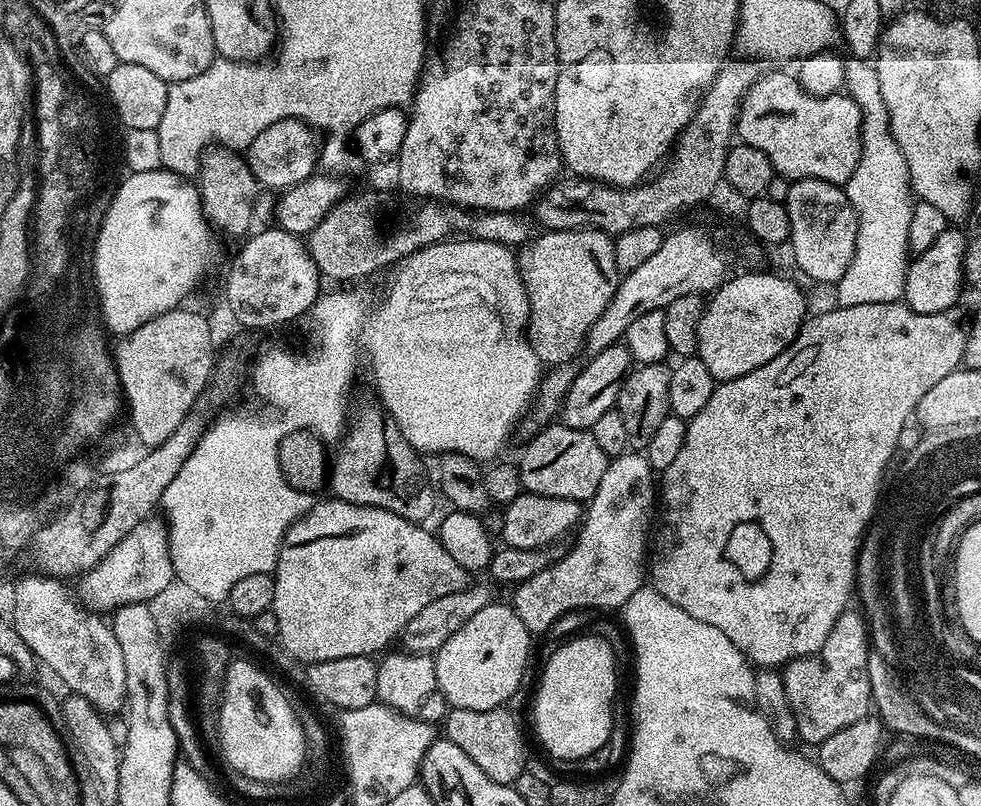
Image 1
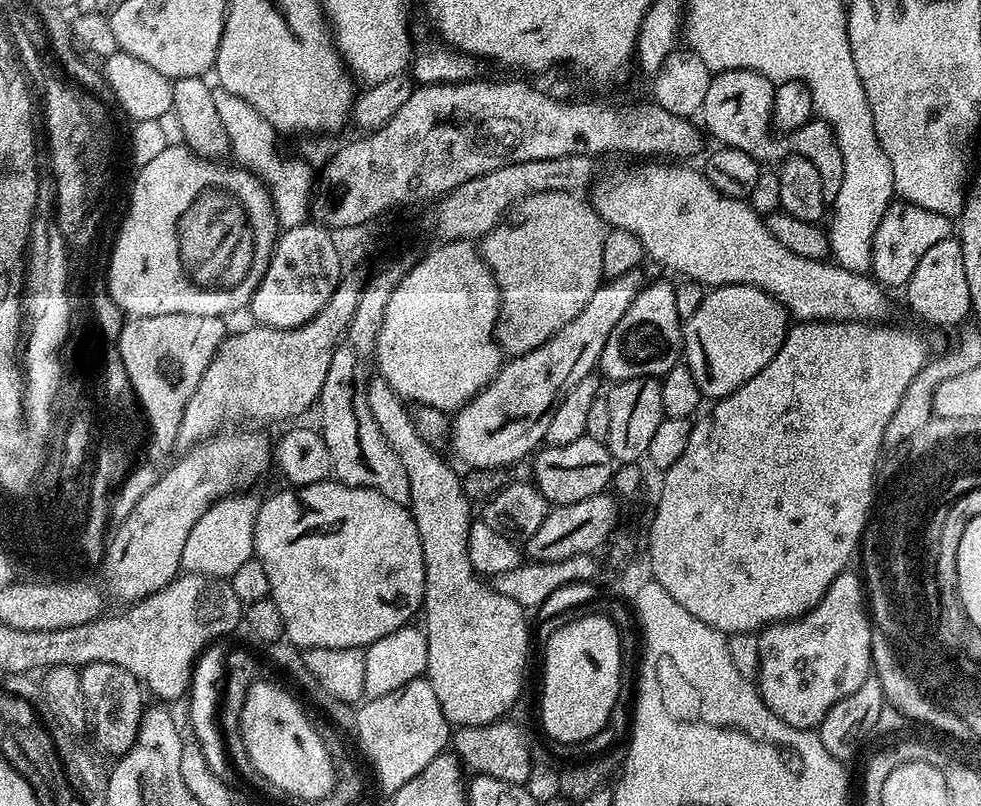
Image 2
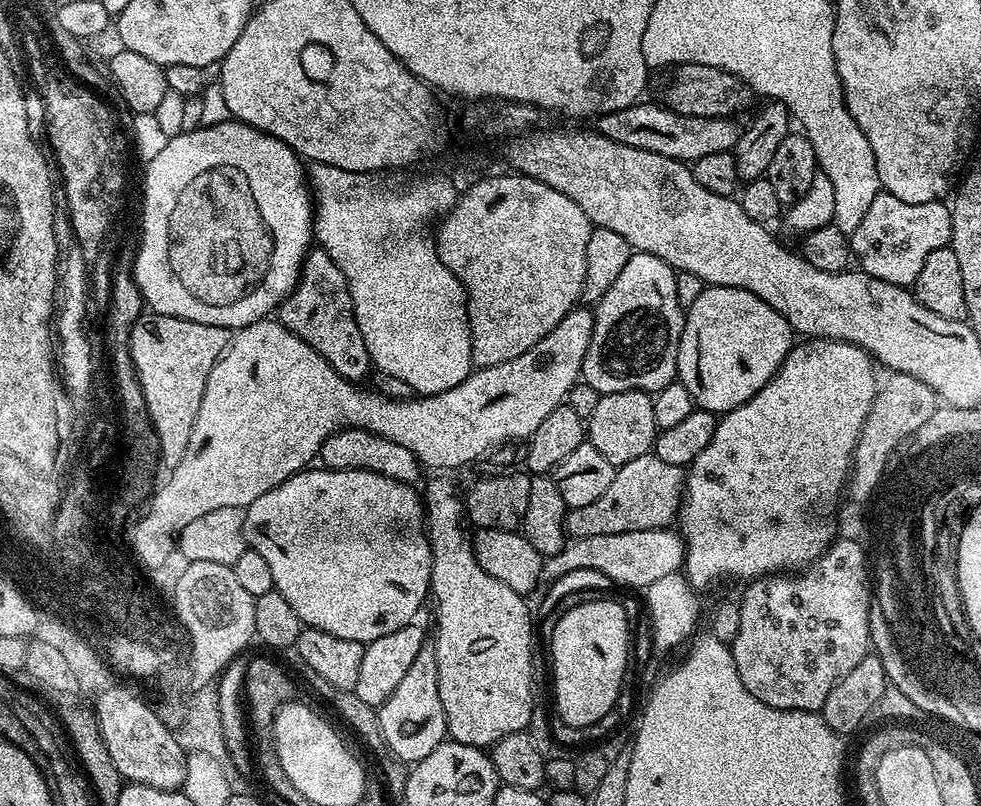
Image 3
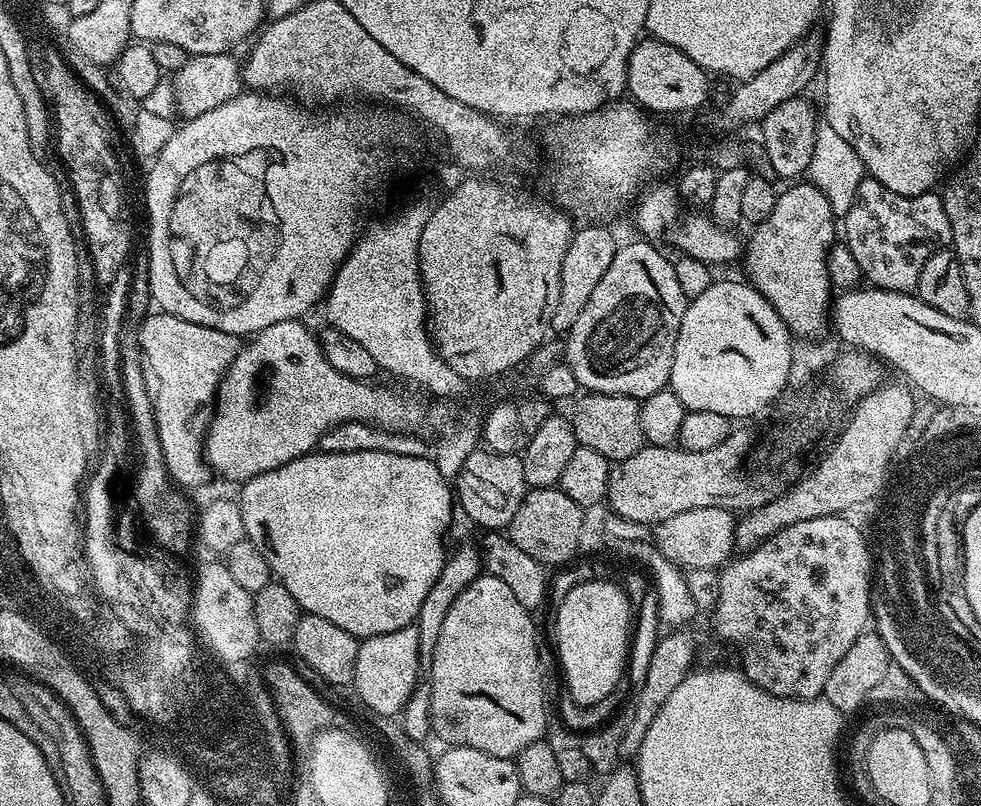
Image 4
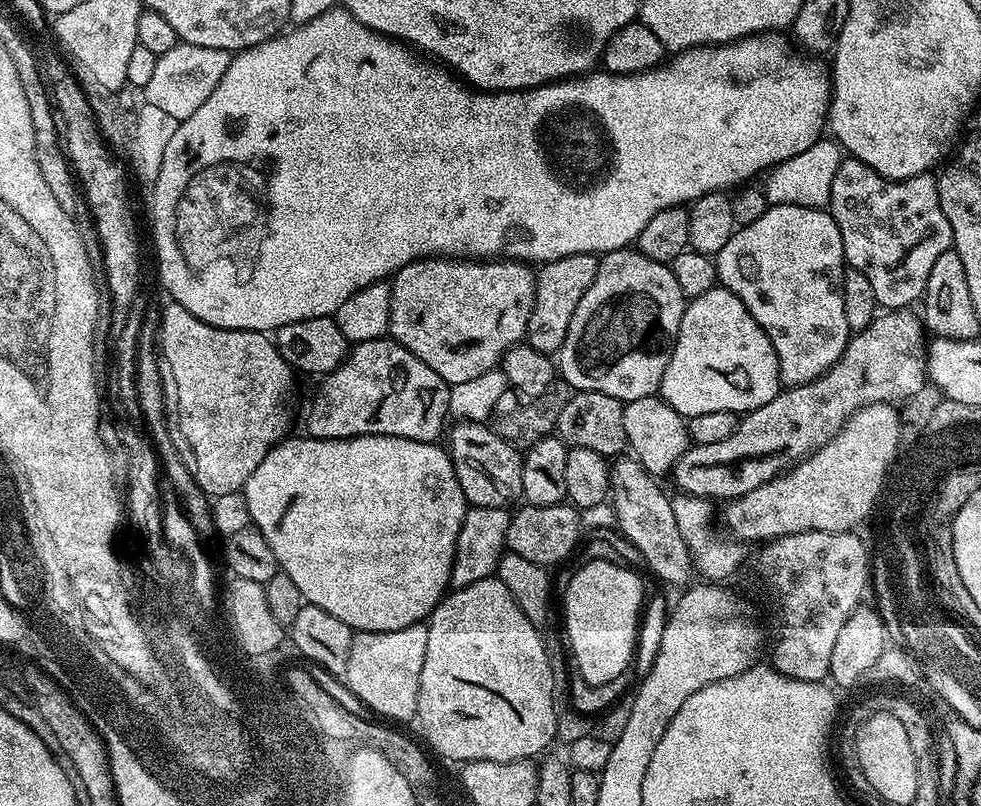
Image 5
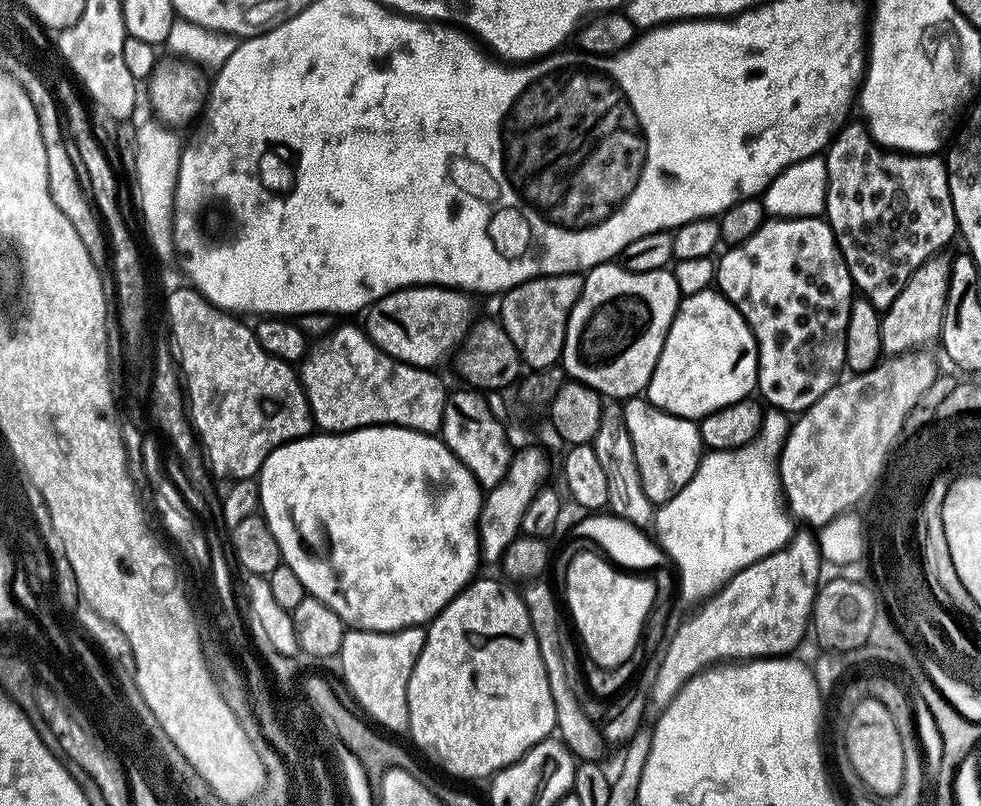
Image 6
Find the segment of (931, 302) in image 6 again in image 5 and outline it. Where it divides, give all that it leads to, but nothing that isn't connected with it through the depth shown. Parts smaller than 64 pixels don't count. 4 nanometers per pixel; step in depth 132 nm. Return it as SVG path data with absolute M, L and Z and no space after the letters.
M888 310L883 314L877 315L876 319L870 322L870 326L866 326L861 332L855 333L849 339L846 350L842 354L842 358L838 358L838 362L834 362L834 366L830 366L830 370L826 370L826 374L822 374L814 382L806 382L799 384L793 388L785 387L780 393L776 395L770 402L766 402L766 406L758 406L753 412L747 413L737 423L734 434L730 434L730 438L725 438L723 442L710 442L709 444L692 444L682 454L682 458L678 458L676 465L672 467L670 479L680 487L679 491L686 496L703 496L709 502L727 502L736 500L740 496L750 494L750 490L758 490L758 486L762 486L766 482L770 482L774 477L779 476L781 472L788 471L793 464L799 460L806 460L813 452L817 452L823 444L830 442L830 438L834 438L834 434L840 432L846 421L848 421L854 413L865 408L867 404L889 404L897 402L896 400L907 401L911 396L921 390L926 383L926 373L928 371L928 364L926 361L926 329L922 323L921 317L912 313L912 310Z

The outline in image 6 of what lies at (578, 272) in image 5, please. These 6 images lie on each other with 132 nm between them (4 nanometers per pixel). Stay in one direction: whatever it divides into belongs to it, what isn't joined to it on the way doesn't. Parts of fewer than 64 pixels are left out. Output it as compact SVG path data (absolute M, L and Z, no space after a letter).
M581 273L554 274L522 282L499 297L498 323L510 334L525 369L551 368L561 363L570 310L574 310L583 285Z

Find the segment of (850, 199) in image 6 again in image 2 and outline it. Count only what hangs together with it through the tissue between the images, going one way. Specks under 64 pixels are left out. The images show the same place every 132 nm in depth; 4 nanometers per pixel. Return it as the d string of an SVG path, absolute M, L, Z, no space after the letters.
M899 198L893 199L886 214L882 214L882 222L878 222L878 230L874 230L870 250L872 279L888 290L903 289L910 282L918 261L938 242L949 239L953 232L954 224L949 217L934 214L934 210L926 210L926 206L914 206Z

